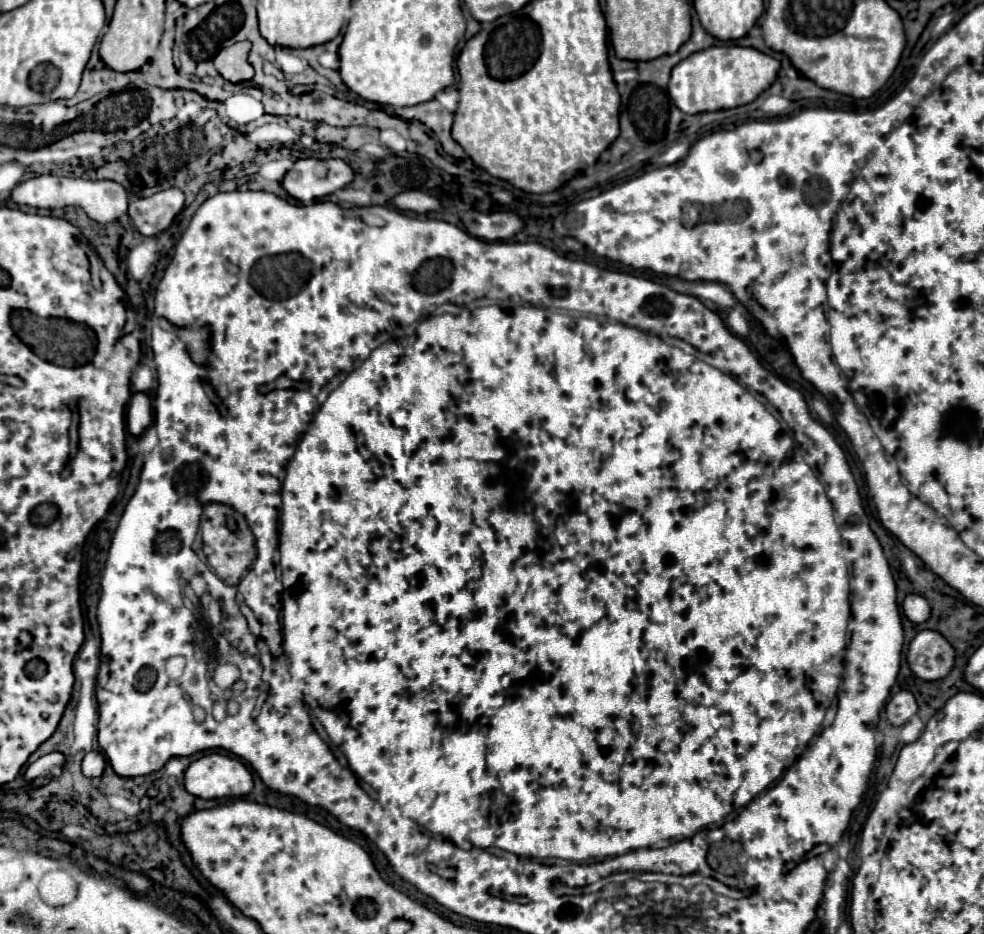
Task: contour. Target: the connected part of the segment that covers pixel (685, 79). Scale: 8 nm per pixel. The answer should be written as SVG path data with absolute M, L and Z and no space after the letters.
M721 45L697 51L673 67L669 80L669 97L683 113L695 115L703 111L721 111L755 101L779 71L779 61L753 49L739 45Z

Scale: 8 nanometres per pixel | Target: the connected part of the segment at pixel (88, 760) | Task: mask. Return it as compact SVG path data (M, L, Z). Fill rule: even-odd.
M89 751L83 759L83 775L89 777L89 779L97 779L103 775L103 769L105 769L105 759L99 751Z

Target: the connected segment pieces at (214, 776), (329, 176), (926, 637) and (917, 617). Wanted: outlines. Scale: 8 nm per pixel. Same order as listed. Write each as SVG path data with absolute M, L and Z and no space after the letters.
M207 753L187 767L185 789L203 799L239 797L253 789L253 779L239 759Z
M299 159L287 171L281 185L283 189L303 203L321 199L353 181L351 167L341 159Z
M919 631L909 643L907 663L911 671L925 681L937 681L945 677L953 667L953 659L953 647L937 631Z
M911 593L911 595L907 595L905 601L903 601L903 613L907 615L909 621L913 621L913 623L923 623L923 621L929 619L931 607L929 607L929 603L927 603L925 597Z

